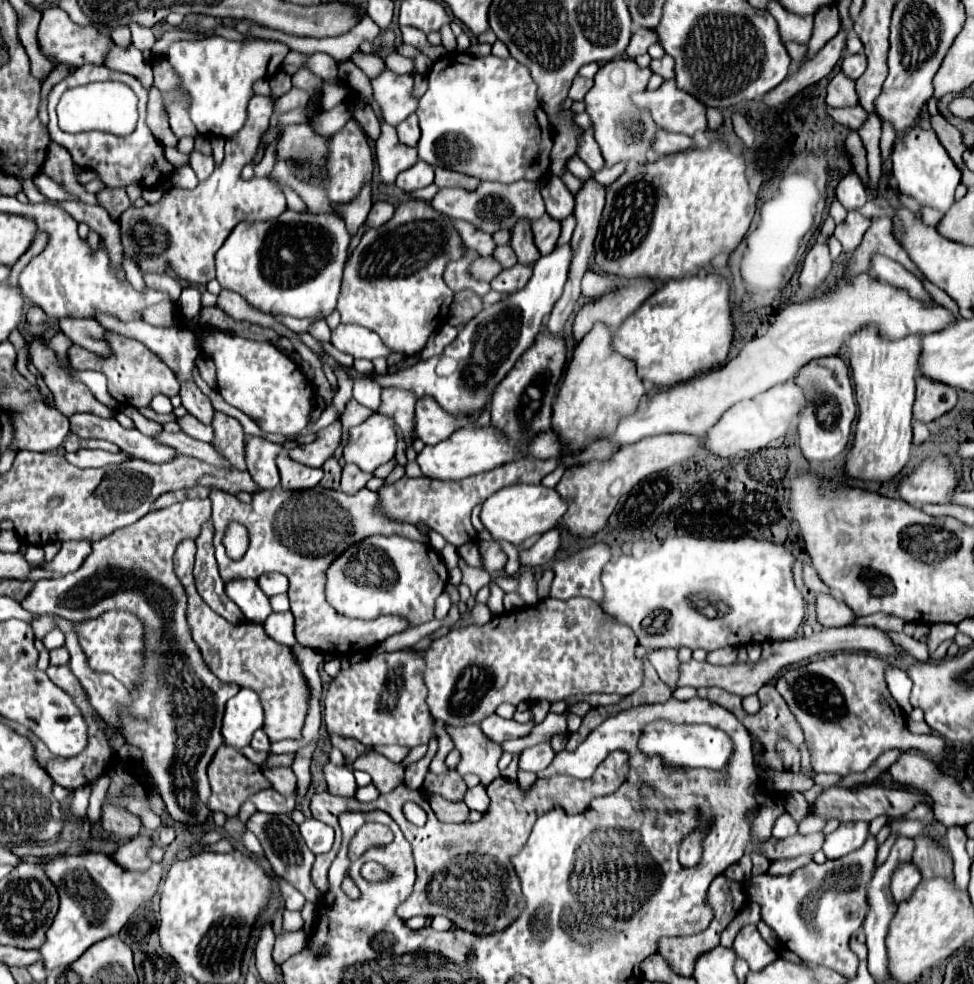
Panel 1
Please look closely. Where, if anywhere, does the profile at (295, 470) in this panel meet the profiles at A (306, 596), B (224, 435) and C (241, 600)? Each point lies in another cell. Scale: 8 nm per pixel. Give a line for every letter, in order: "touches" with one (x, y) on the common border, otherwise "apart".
A: touches (297, 489)
B: apart
C: apart

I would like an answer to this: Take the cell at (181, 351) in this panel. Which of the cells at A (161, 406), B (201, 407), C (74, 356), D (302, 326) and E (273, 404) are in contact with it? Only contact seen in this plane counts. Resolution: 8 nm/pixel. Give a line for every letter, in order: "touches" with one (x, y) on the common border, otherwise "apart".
A: apart
B: touches (182, 378)
C: touches (145, 346)
D: apart
E: touches (198, 341)

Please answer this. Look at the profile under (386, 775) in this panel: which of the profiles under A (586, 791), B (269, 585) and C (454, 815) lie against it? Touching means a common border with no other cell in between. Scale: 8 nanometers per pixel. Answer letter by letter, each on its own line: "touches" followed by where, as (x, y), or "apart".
A: touches (393, 789)
B: apart
C: apart

